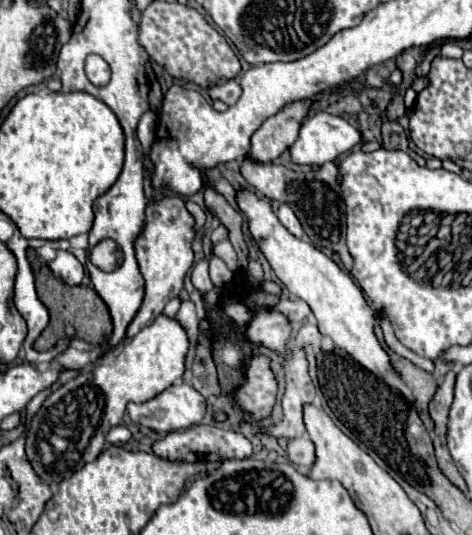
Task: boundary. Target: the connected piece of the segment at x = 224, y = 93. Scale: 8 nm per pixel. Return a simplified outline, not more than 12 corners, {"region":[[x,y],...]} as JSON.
{"region":[[236,79],[210,87],[212,101],[220,99],[234,105],[240,97]]}

